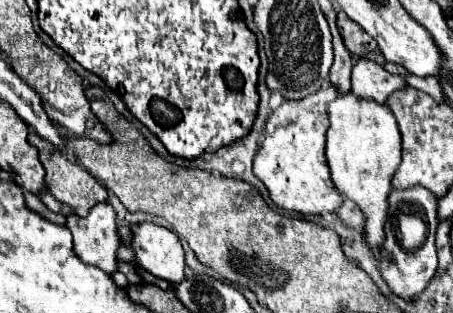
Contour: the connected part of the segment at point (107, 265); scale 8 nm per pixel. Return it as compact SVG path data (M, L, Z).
M108 202L96 204L86 218L66 216L66 228L72 232L74 252L84 264L98 266L106 274L116 270L120 236L116 232L116 214Z

